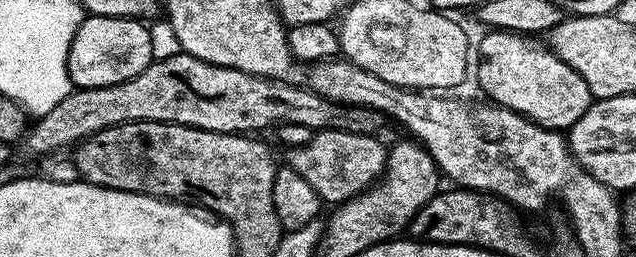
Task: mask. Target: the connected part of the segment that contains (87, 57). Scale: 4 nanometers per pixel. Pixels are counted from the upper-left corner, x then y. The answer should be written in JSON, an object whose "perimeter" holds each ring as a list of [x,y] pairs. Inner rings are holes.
{"perimeter":[[[86,16],[73,38],[68,55],[69,78],[76,88],[121,84],[138,76],[153,61],[148,26],[135,19]]]}

